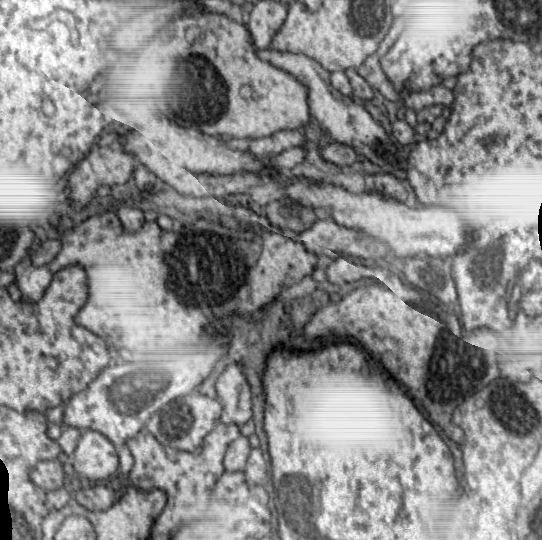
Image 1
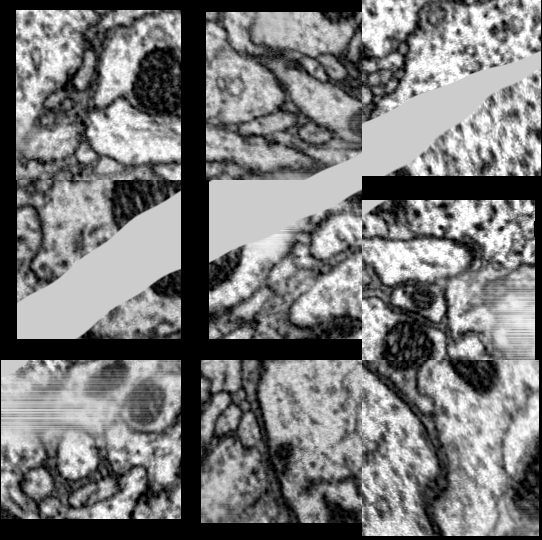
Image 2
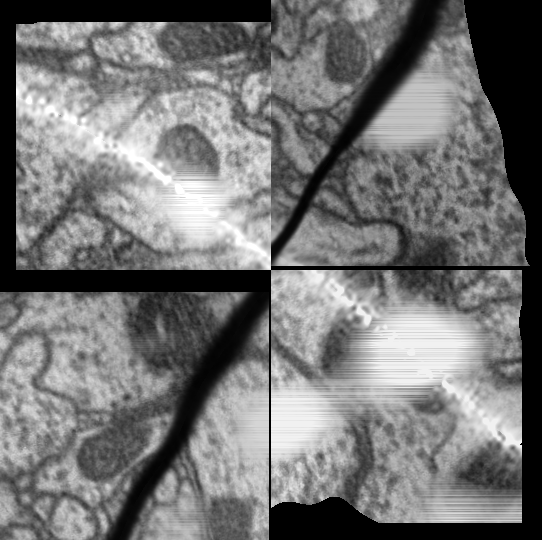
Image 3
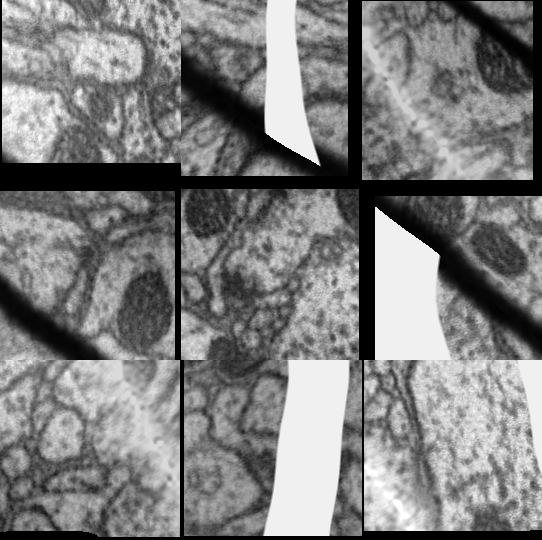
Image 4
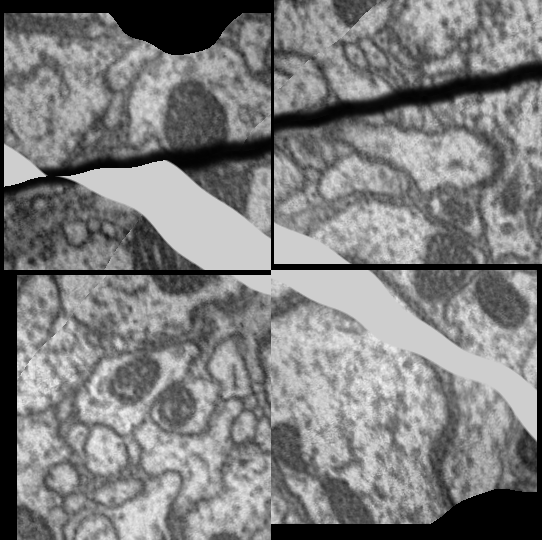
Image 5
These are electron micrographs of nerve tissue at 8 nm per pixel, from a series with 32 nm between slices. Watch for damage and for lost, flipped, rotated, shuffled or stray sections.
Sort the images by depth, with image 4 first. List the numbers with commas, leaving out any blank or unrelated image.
4, 2, 5, 1, 3

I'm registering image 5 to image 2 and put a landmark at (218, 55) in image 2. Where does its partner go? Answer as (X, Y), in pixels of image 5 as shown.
(236, 83)

